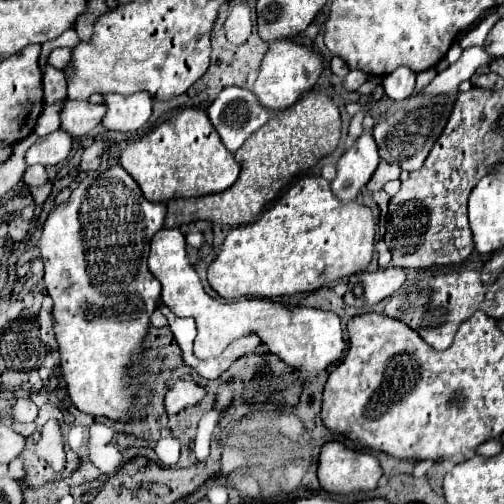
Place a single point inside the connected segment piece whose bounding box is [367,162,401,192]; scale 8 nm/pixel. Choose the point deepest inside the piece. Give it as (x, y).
(385, 172)

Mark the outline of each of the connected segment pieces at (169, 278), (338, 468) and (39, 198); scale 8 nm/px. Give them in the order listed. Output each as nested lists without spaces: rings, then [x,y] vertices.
[[[159,230],[151,240],[149,252],[149,272],[161,282],[161,300],[167,304],[177,316],[191,316],[197,322],[197,338],[193,354],[197,358],[213,358],[219,356],[231,340],[255,332],[261,336],[263,344],[271,354],[279,356],[287,366],[299,370],[305,380],[313,380],[321,372],[325,372],[333,362],[341,360],[347,350],[347,342],[343,338],[341,320],[335,312],[325,312],[317,308],[285,308],[277,302],[267,302],[259,298],[241,298],[235,302],[223,298],[211,298],[195,268],[187,260],[185,252],[185,236],[181,230]]]
[[[327,442],[319,456],[319,484],[329,494],[369,492],[377,488],[381,466],[369,452]]]
[[[47,182],[47,184],[39,186],[39,188],[29,188],[29,192],[31,192],[35,204],[43,204],[49,198],[49,194],[51,194],[51,182]]]

